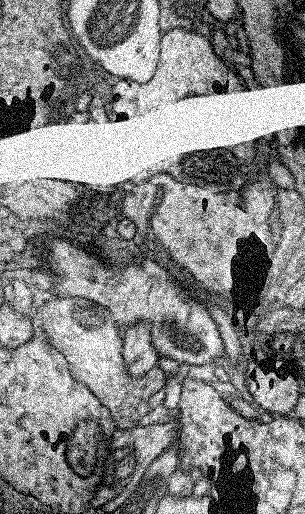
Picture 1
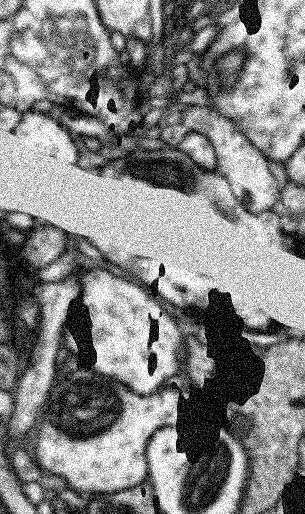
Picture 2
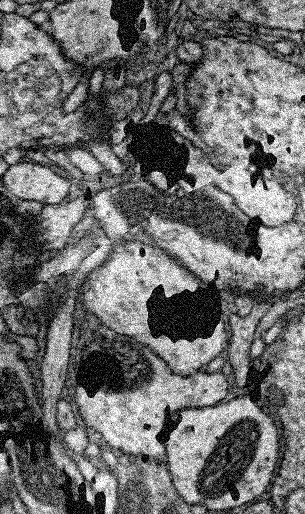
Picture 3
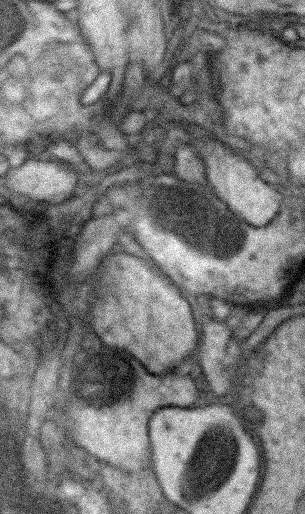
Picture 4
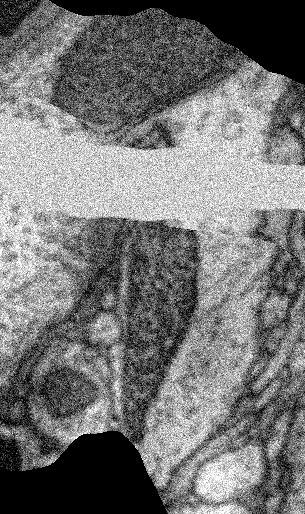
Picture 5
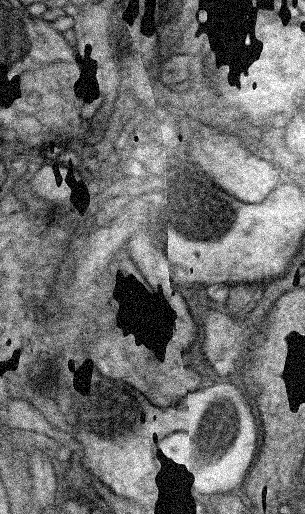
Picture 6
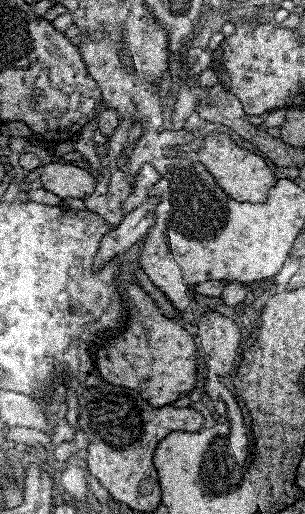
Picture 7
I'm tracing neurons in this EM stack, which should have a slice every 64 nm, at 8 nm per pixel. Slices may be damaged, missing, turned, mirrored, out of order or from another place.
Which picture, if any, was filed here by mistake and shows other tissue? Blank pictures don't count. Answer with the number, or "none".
5

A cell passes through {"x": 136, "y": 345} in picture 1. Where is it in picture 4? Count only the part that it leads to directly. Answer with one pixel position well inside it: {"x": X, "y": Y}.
{"x": 189, "y": 165}

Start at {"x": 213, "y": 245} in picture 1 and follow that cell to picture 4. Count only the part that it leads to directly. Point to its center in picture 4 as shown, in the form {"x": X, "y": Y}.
{"x": 136, "y": 310}

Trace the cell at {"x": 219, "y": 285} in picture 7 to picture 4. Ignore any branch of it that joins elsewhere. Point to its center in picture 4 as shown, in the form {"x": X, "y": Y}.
{"x": 222, "y": 311}

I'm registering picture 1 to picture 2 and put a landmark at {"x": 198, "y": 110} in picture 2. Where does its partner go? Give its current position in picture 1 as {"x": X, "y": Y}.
{"x": 122, "y": 417}

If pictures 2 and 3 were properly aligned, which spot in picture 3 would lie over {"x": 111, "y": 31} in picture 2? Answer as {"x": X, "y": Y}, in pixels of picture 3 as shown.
{"x": 79, "y": 56}

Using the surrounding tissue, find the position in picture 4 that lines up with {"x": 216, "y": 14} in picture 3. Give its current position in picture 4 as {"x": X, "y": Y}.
{"x": 229, "y": 3}

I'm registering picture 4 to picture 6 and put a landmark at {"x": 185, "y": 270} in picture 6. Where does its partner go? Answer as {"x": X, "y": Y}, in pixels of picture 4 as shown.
{"x": 196, "y": 282}

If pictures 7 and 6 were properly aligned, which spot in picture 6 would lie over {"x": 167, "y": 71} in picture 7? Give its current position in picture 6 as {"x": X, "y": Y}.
{"x": 159, "y": 76}

